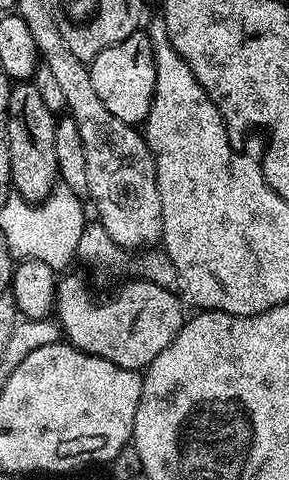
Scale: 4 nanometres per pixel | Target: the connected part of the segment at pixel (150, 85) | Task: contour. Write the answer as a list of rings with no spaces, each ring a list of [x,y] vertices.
[[[135,32],[132,36],[104,48],[104,52],[100,52],[89,63],[89,67],[96,96],[100,96],[104,108],[108,108],[108,112],[112,112],[116,120],[131,124],[145,123],[156,88],[156,64],[149,33]]]

